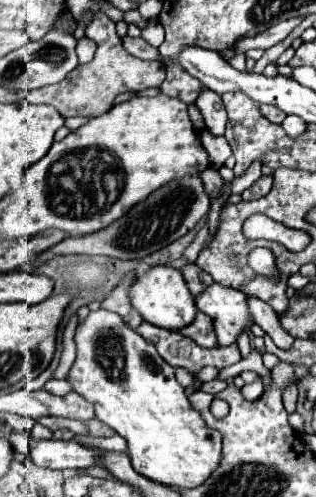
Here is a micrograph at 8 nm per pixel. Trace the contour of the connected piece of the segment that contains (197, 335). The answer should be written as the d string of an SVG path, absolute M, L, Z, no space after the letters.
M201 311L195 315L195 319L193 319L193 323L189 323L189 327L181 329L181 333L191 337L201 347L215 347L217 345L213 323L211 323L209 315L205 315Z

